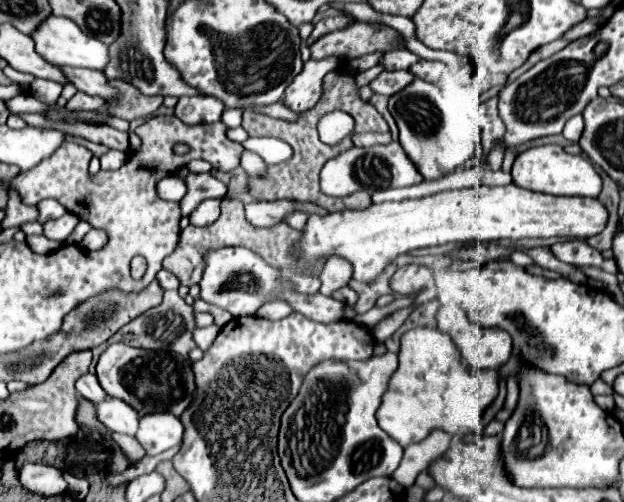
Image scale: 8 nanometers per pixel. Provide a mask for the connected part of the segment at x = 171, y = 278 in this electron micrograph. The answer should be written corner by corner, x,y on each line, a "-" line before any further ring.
166,269
158,271
156,279
160,281
160,285
162,285
164,289
178,289
178,287
180,287
180,281
178,281
178,277
176,277
176,275
172,275
172,273
170,273
170,271
166,271

